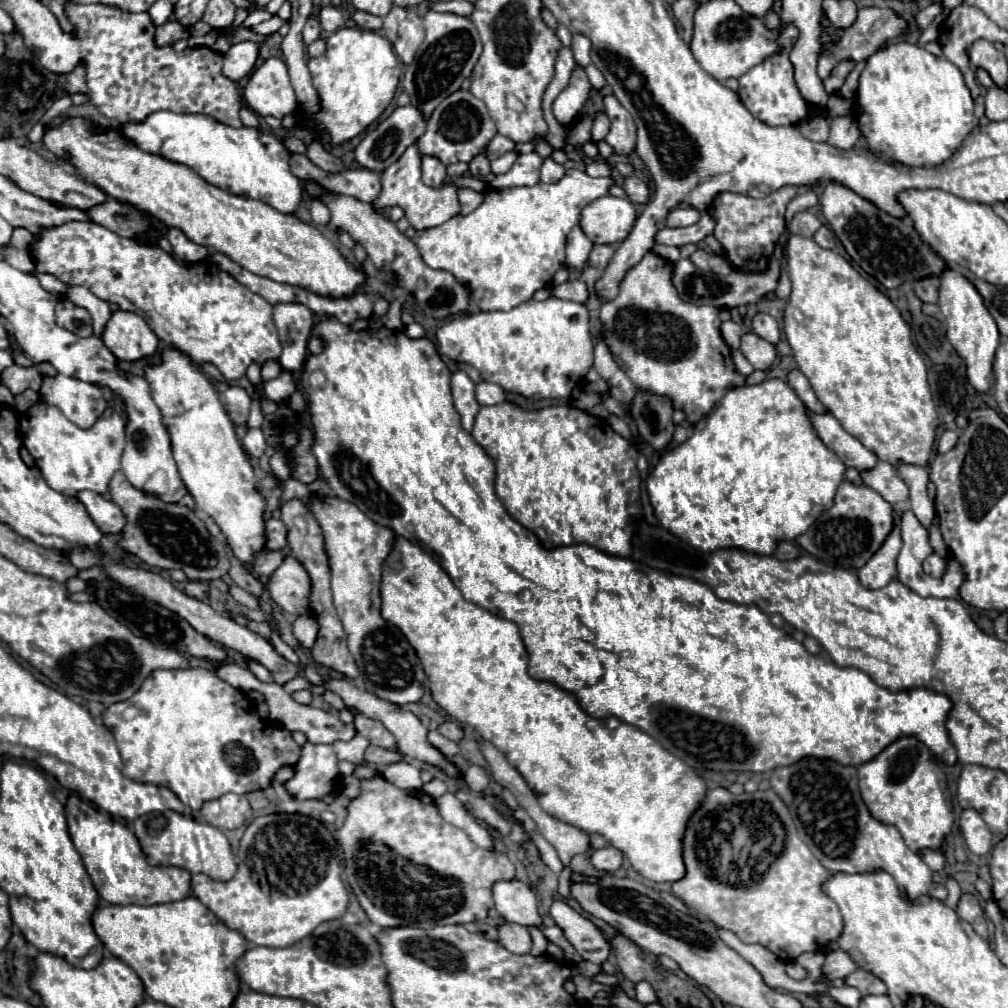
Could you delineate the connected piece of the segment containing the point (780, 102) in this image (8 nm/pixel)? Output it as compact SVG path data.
M794 25L782 27L782 29L778 31L778 39L776 39L776 43L780 45L780 53L770 55L770 57L764 59L760 65L752 67L748 73L744 73L744 75L740 77L738 95L740 95L742 103L746 105L746 109L748 109L756 119L760 119L760 121L766 123L766 125L796 125L796 123L806 121L806 119L810 119L812 115L816 115L816 111L822 111L822 109L816 109L812 103L808 103L808 101L800 95L798 87L796 87L796 81L794 81L794 65L792 65L792 61L790 61L790 51L792 51L792 47L796 45L796 41L798 41L798 29L796 29Z

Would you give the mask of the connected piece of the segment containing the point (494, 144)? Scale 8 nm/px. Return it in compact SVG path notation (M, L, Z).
M496 135L490 143L488 143L488 147L486 147L486 157L490 159L490 161L494 161L494 159L498 159L500 155L504 155L504 153L508 153L508 151L512 151L514 149L514 141L512 139L508 139L508 137L504 137L504 135Z

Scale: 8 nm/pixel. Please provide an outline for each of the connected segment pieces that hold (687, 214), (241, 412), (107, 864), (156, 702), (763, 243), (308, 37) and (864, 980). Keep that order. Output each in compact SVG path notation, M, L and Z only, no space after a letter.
M678 207L668 213L668 225L678 225L678 227L688 227L700 219L700 211L692 207Z
M228 387L224 391L224 405L236 425L244 425L252 405L252 397L242 387Z
M70 797L66 801L64 815L70 839L80 853L100 899L104 899L106 903L154 905L178 901L188 895L190 873L180 867L154 867L148 861L144 869L144 853L140 849L140 843L122 821L116 821L108 813L100 813L92 803L82 801L80 797Z
M156 669L152 671L152 675L142 683L140 691L136 691L136 695L132 695L132 699L124 701L124 703L114 703L110 705L104 713L102 713L102 719L104 719L104 725L106 729L114 735L114 741L118 745L118 751L122 755L122 761L124 761L124 775L128 775L130 779L136 779L136 781L144 781L144 783L154 783L154 785L164 785L164 787L170 787L178 799L188 805L192 811L198 811L206 801L212 801L212 799L218 799L226 793L248 793L248 791L254 791L254 789L264 789L270 785L272 777L276 775L276 771L282 767L282 765L294 765L296 759L300 757L300 745L294 743L292 739L292 733L286 731L284 727L278 727L278 725L272 725L270 729L270 723L266 723L264 719L260 719L258 711L256 711L256 705L248 699L246 693L242 693L242 703L240 703L240 697L238 693L242 693L240 689L234 689L232 685L224 683L220 677L216 677L214 673L210 673L208 669Z
M782 187L764 199L752 199L746 195L724 193L712 201L708 213L716 219L714 237L722 243L726 259L738 271L764 271L768 257L772 255L780 233L784 231L784 211L792 197L796 197L796 187Z
M310 15L310 19L308 19L308 21L306 21L306 25L304 25L304 43L308 45L308 43L312 43L312 41L320 39L320 33L322 33L322 27L320 27L318 17Z
M856 969L852 975L848 975L846 985L856 987L862 995L882 995L882 993L886 993L884 983L876 975L872 975L864 969Z

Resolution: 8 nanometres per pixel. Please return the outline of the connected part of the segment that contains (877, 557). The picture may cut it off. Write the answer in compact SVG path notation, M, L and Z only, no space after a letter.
M900 513L894 517L894 529L882 543L882 547L872 555L872 559L858 571L860 583L868 589L880 589L896 577L896 557L902 547L900 537Z

